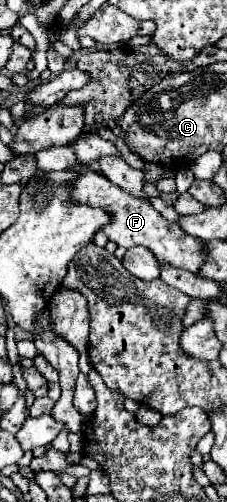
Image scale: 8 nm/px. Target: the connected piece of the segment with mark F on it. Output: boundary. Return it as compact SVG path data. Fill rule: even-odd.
M72 167L72 171L80 173L80 177L72 189L72 199L94 205L94 207L102 207L114 217L114 221L110 225L102 227L102 231L106 233L106 237L110 241L114 241L118 247L124 247L124 249L142 245L142 247L150 249L162 265L180 267L190 273L198 273L202 269L202 265L208 259L208 247L204 241L182 231L182 227L178 223L168 223L148 201L138 201L136 197L122 193L122 189L118 189L114 183L110 183L104 175L92 173L84 167Z

